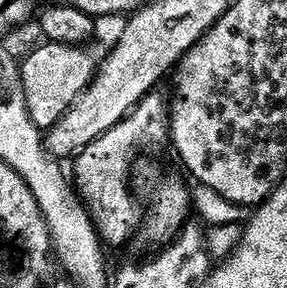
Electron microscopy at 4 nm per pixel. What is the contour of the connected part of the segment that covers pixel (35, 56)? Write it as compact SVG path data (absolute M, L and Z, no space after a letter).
M44 41L41 47L33 46L28 51L32 59L25 54L23 60L28 62L28 67L19 64L19 79L28 79L28 88L22 91L24 96L24 106L28 108L28 115L33 121L33 125L39 129L49 129L59 117L74 101L77 94L88 86L97 72L98 59L91 55L84 48L84 45L73 45L70 43L56 43Z

